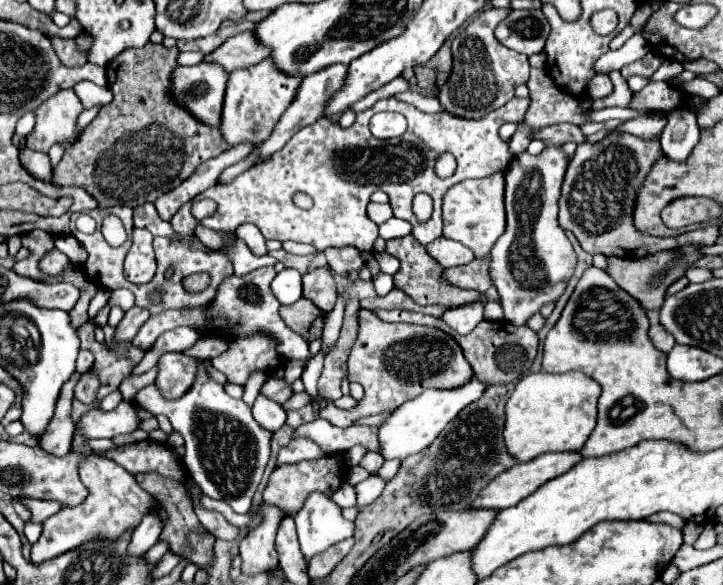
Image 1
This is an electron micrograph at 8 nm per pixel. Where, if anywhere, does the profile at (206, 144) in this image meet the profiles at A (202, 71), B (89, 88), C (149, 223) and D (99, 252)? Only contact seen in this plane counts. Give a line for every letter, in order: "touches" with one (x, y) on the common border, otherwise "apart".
A: touches (182, 105)
B: touches (112, 95)
C: touches (143, 204)
D: touches (116, 205)

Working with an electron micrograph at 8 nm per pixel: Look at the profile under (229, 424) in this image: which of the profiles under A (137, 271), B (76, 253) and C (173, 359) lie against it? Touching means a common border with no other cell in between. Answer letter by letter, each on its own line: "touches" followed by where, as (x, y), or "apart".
A: apart
B: apart
C: touches (182, 394)

